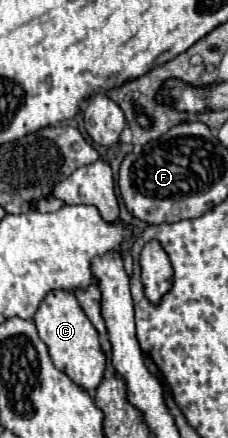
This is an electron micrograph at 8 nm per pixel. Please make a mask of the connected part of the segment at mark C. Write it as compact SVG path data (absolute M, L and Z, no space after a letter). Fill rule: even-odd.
M72 291L48 293L34 315L34 325L38 329L40 339L46 343L56 369L64 371L82 389L94 391L102 381L102 373L106 367L106 355L100 347L98 331L90 323L90 319L82 311L82 307L78 305L76 295Z

